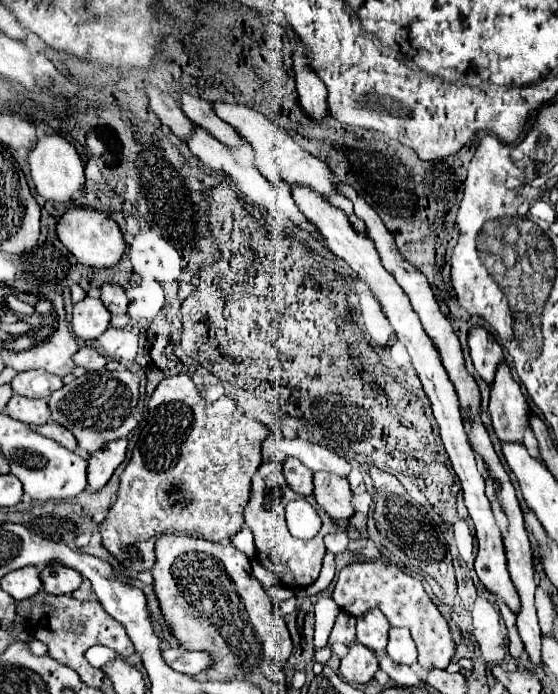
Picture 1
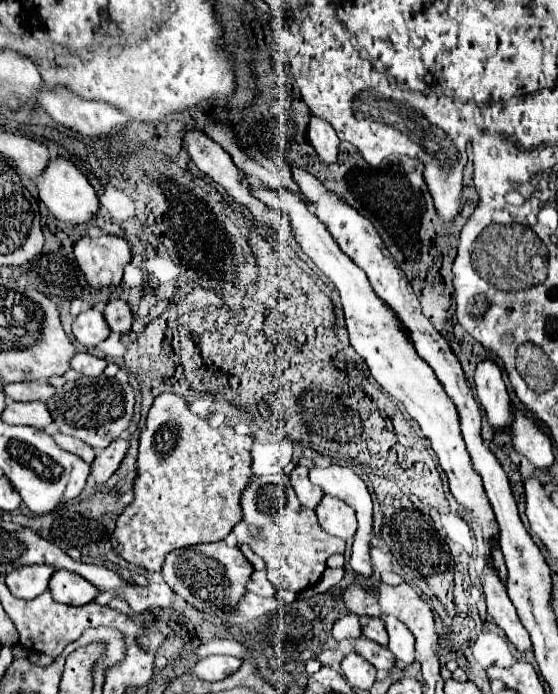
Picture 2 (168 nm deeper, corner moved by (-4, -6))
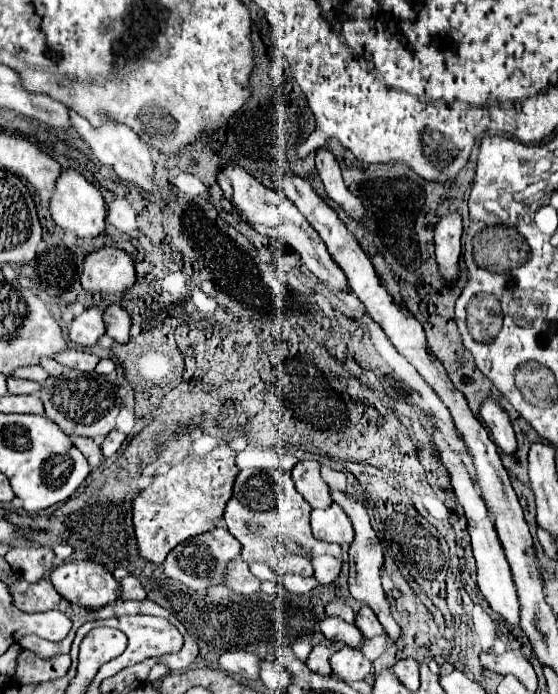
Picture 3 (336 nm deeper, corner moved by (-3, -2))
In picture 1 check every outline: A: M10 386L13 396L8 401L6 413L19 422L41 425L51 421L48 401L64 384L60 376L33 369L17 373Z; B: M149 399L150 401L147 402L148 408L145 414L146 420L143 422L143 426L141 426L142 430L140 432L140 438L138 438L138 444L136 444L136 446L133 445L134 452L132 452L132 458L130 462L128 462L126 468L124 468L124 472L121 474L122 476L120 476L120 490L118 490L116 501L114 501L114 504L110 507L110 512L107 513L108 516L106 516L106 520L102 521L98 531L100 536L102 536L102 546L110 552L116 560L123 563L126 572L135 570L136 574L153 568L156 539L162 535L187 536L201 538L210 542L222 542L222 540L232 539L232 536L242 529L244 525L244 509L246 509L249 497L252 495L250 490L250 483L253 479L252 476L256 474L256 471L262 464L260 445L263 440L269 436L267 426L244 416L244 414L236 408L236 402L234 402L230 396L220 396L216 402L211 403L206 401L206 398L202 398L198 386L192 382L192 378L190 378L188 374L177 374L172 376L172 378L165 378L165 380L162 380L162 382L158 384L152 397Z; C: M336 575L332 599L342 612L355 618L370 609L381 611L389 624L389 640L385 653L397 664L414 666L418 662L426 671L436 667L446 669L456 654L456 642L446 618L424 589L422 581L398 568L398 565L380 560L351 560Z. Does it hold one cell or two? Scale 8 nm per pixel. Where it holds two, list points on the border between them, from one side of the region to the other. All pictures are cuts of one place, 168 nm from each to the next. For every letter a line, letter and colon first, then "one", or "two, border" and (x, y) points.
A: two, border (13, 393), (20, 393), (25, 397), (42, 398), (47, 401)
B: one
C: two, border (391, 627), (404, 627), (409, 632), (415, 646), (417, 661)

